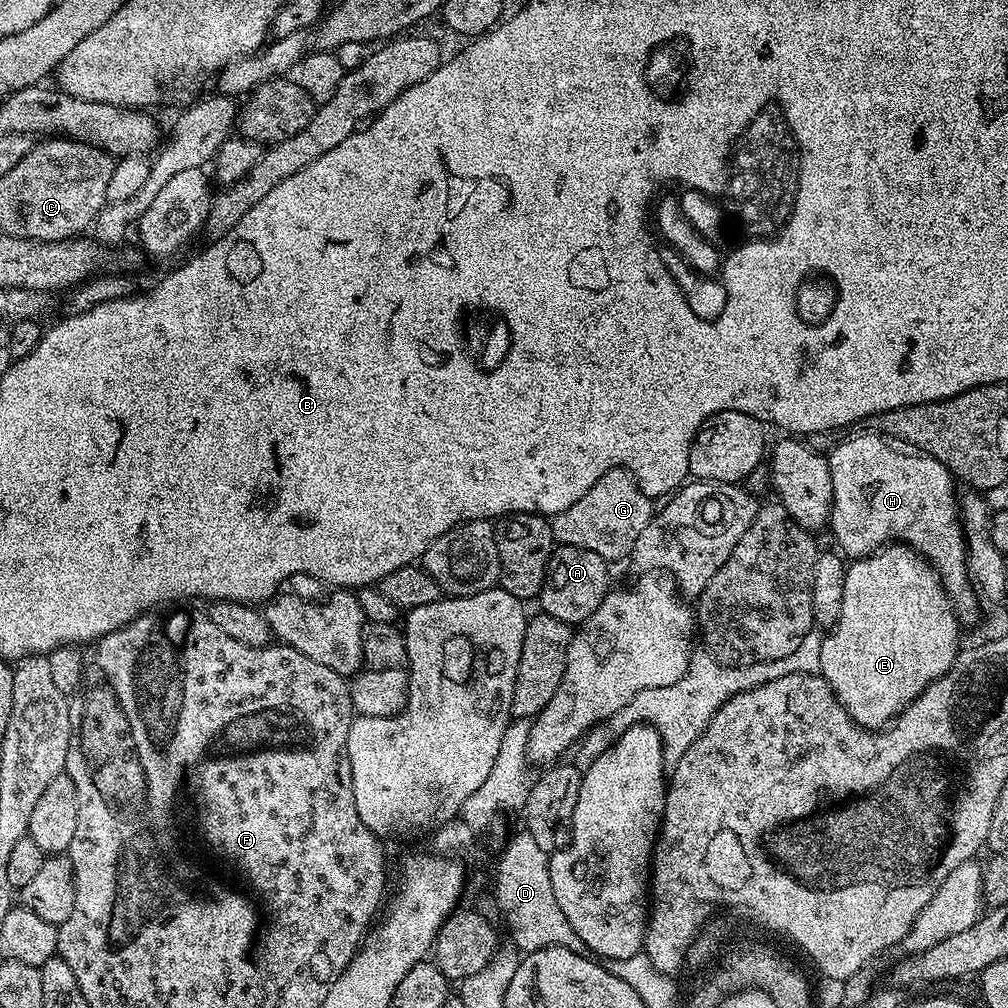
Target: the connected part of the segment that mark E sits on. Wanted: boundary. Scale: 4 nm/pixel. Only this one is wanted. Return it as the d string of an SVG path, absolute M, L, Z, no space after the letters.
M889 542L876 552L872 552L868 556L862 556L853 559L846 567L846 587L842 594L842 610L838 614L838 622L825 635L822 642L822 662L820 663L819 675L824 677L825 682L834 690L834 694L838 698L838 702L848 712L848 717L855 722L861 724L862 727L869 730L879 730L892 723L904 707L910 702L914 702L922 694L922 690L926 690L926 686L930 686L938 678L942 678L942 674L946 674L946 670L950 670L950 666L954 662L957 652L961 651L960 631L962 625L956 619L956 612L952 608L952 603L948 600L948 595L944 593L942 582L938 578L931 564L919 556L912 548L903 542Z

